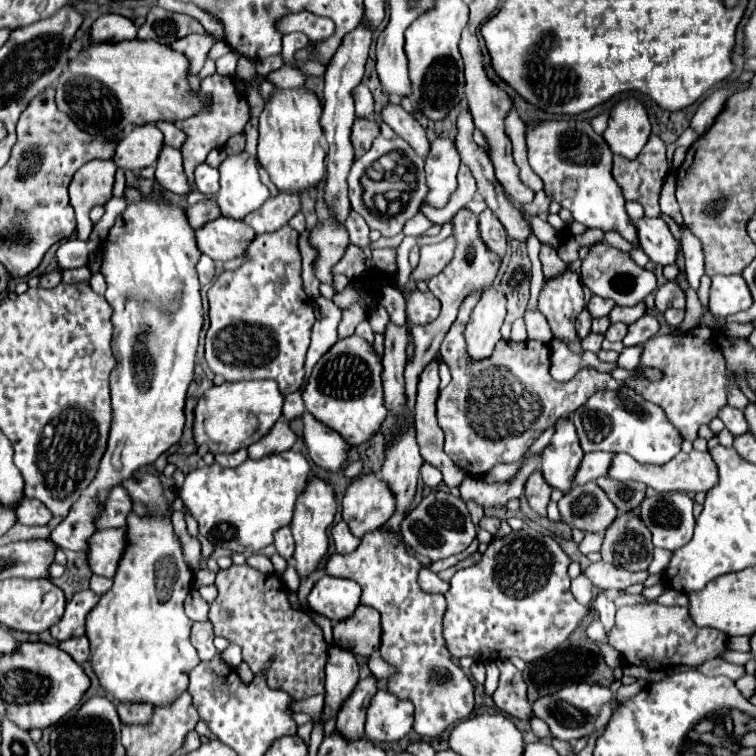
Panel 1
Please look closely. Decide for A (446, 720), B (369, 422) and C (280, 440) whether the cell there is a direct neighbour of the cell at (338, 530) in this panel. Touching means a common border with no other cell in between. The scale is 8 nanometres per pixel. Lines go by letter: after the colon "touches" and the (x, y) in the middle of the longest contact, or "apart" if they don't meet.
A: touches (350, 551)
B: apart
C: apart

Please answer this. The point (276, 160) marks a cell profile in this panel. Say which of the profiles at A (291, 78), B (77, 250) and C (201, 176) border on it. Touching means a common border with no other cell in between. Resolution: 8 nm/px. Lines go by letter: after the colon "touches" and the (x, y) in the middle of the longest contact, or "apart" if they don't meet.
A: touches (288, 88)
B: apart
C: apart

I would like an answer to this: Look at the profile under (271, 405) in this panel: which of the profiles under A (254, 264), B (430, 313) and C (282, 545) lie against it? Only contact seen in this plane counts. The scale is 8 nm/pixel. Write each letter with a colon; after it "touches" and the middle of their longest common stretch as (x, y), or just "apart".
A: touches (265, 379)
B: apart
C: apart

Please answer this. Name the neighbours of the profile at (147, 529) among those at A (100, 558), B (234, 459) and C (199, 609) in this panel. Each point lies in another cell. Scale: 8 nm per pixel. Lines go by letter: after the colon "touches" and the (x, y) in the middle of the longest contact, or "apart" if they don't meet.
A: touches (121, 552)
B: apart
C: touches (183, 608)

